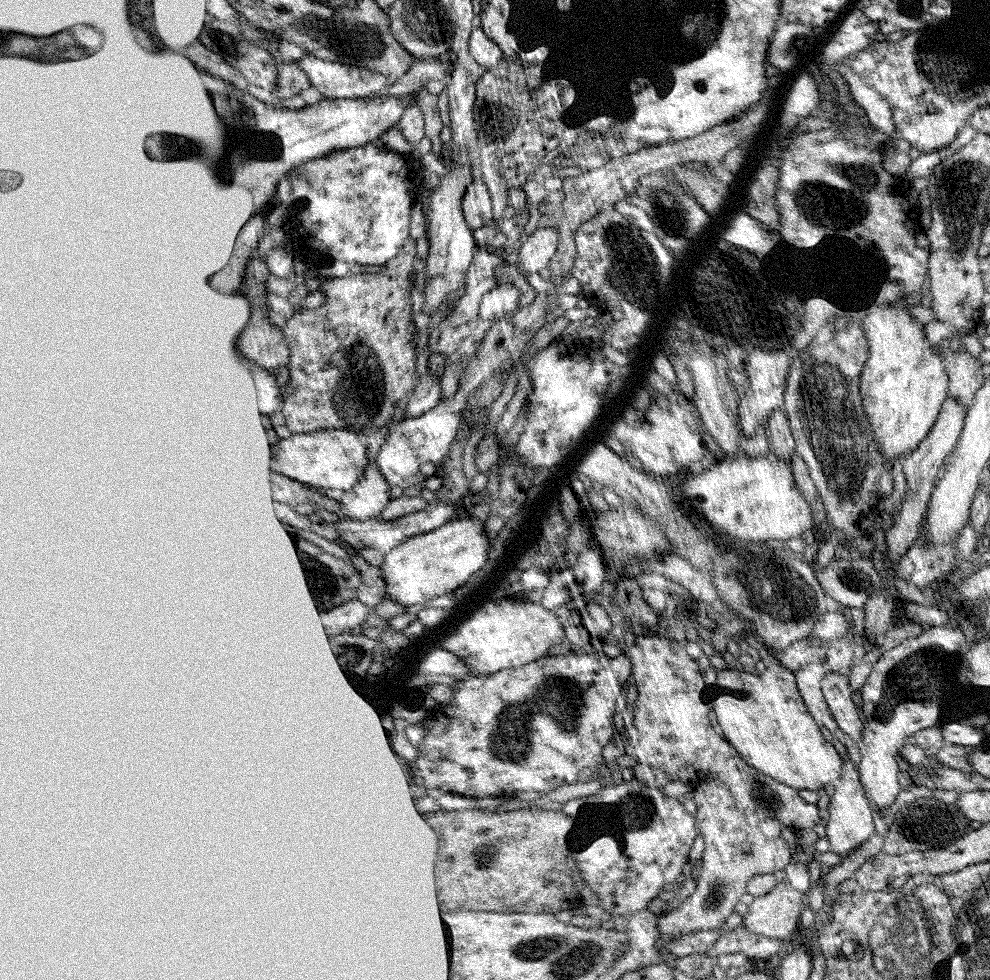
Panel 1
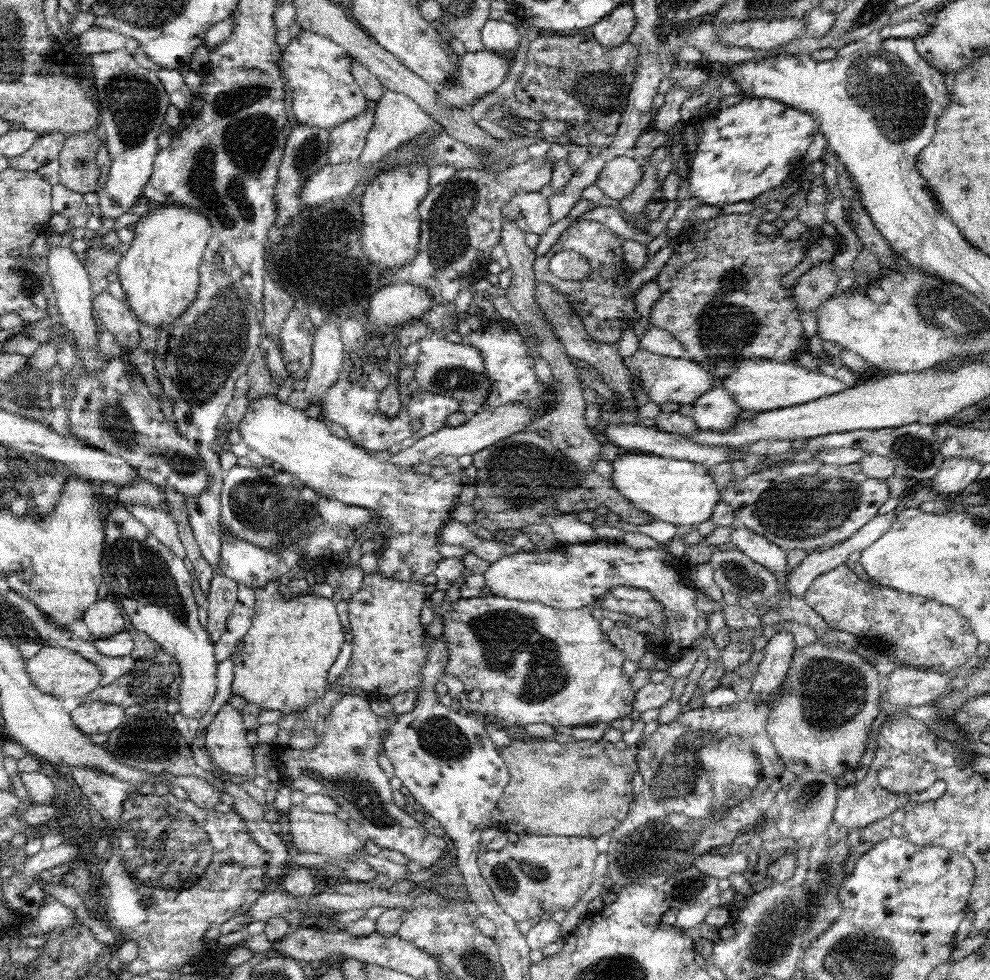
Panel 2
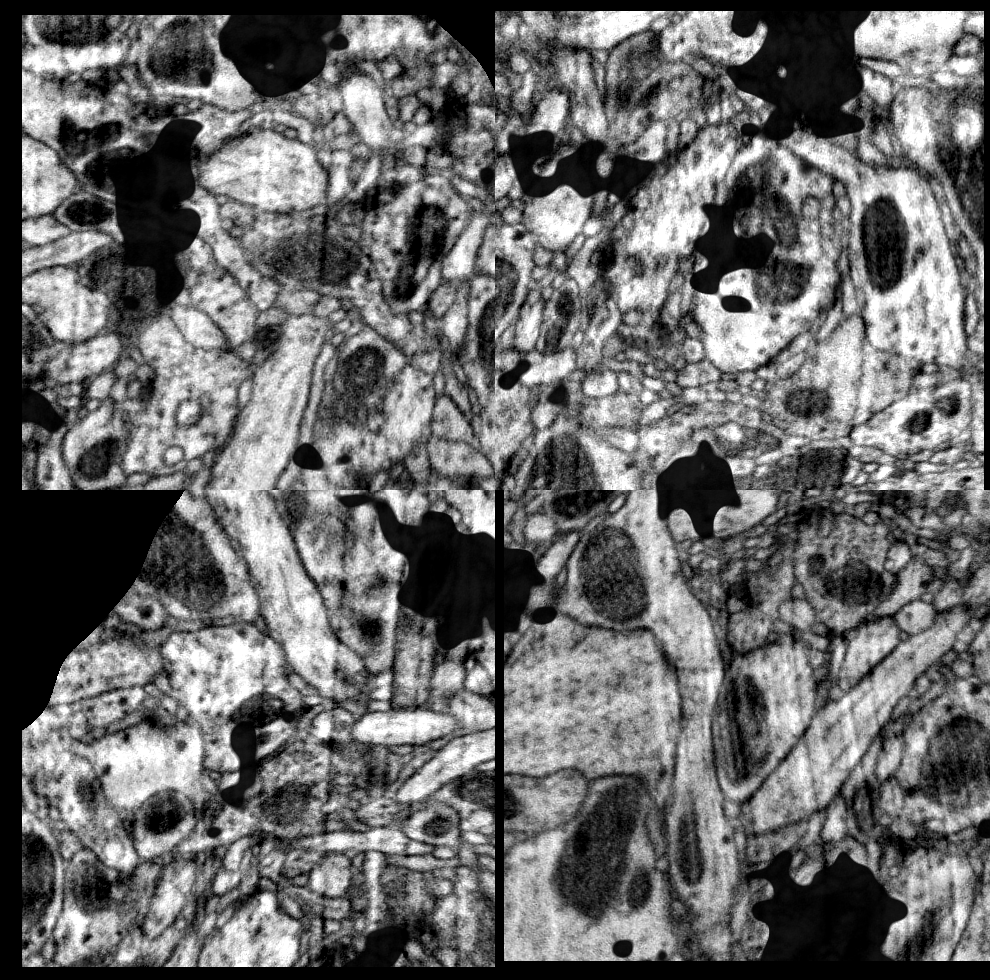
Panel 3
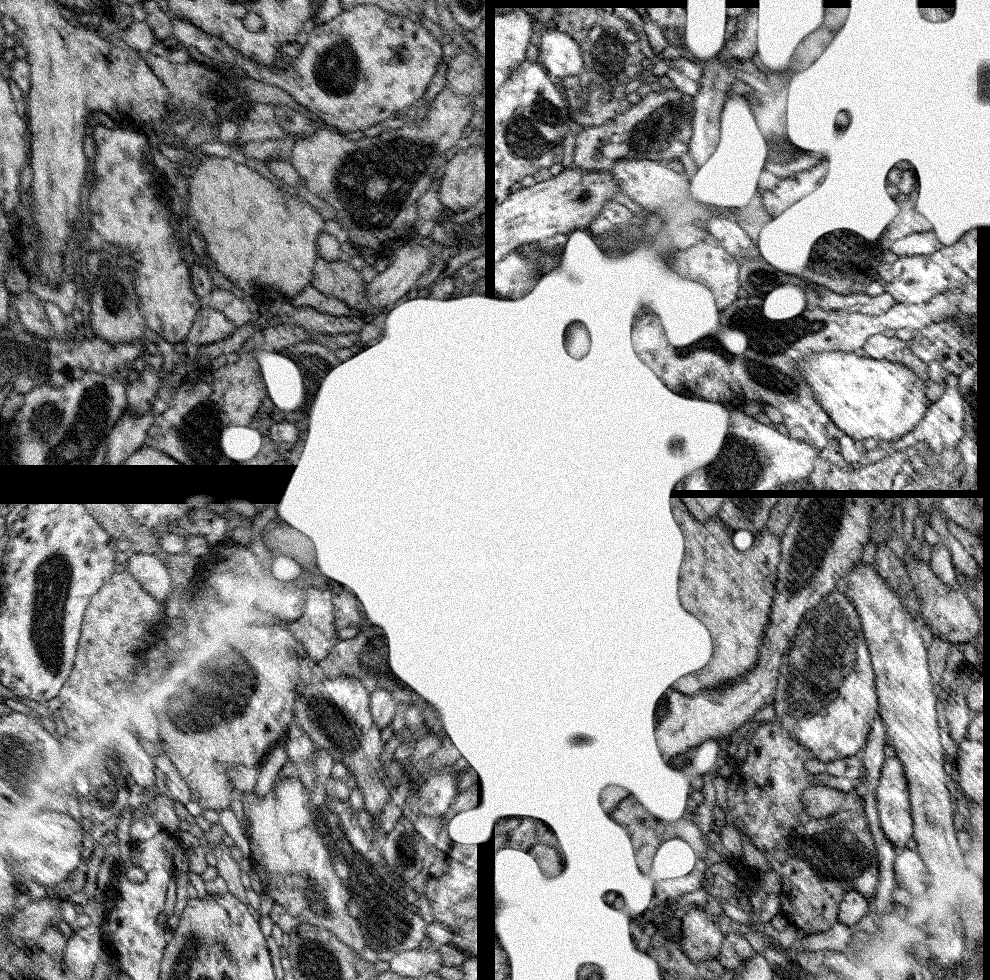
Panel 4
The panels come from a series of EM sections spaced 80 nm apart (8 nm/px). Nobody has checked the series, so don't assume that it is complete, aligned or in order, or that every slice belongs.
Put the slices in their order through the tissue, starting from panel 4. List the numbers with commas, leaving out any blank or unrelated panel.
4, 3, 2, 1

